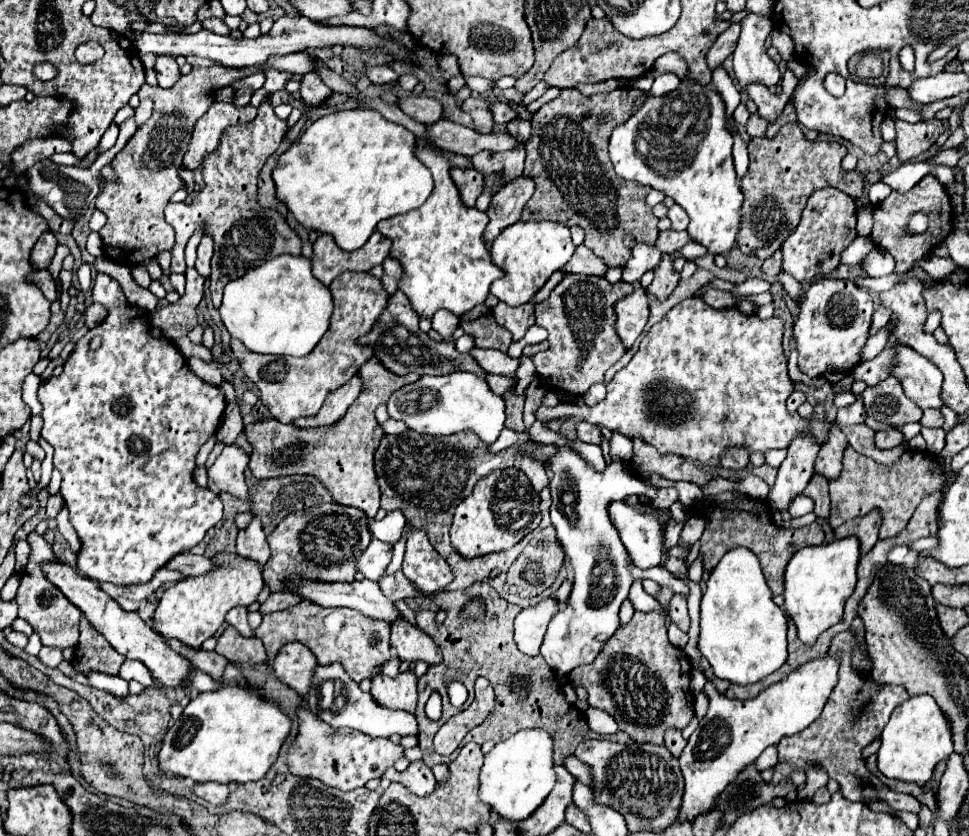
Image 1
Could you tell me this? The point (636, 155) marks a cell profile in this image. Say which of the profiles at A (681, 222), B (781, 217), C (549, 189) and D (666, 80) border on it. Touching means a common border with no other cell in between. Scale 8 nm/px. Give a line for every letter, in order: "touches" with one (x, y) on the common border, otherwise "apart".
A: touches (686, 212)
B: touches (739, 211)
C: touches (611, 134)
D: touches (663, 94)

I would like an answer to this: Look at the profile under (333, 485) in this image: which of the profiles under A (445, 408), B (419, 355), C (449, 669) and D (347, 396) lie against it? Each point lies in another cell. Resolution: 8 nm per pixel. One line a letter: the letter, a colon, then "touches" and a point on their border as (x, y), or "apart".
A: touches (395, 391)
B: touches (385, 366)
C: apart
D: touches (343, 414)

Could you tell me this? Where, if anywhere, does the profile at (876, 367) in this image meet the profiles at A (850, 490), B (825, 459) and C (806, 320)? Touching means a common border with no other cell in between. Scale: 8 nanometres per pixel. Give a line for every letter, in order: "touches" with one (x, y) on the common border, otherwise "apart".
A: apart
B: apart
C: touches (856, 365)

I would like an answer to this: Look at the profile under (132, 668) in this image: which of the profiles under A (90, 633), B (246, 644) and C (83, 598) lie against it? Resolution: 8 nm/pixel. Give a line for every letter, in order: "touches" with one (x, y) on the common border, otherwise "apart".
A: touches (121, 666)
B: apart
C: touches (144, 664)

